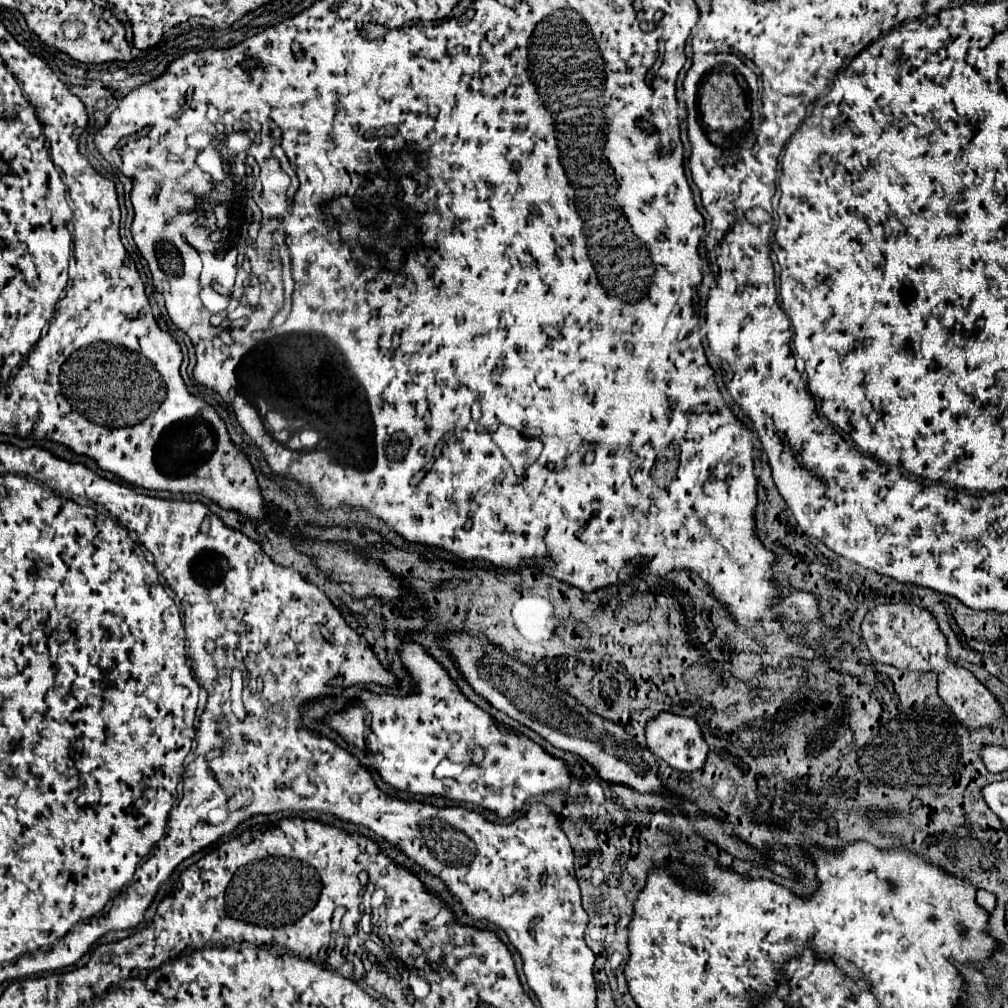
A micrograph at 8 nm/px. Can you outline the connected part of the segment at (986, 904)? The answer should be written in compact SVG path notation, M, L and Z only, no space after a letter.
M978 891L978 893L976 893L976 901L978 901L978 905L980 905L982 909L986 909L988 913L992 913L994 907L996 907L996 895L994 895L994 893L988 893L988 891Z

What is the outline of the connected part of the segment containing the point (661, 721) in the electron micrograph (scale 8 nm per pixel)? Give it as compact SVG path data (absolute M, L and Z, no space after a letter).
M660 713L656 719L652 719L646 725L646 741L648 741L648 749L654 755L662 757L670 767L678 771L698 771L706 763L708 745L702 737L698 723L690 717L680 717L674 713Z

